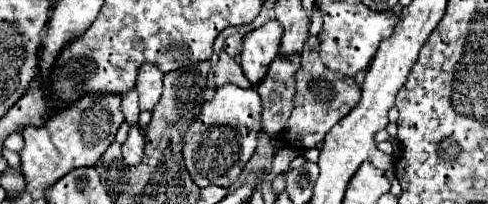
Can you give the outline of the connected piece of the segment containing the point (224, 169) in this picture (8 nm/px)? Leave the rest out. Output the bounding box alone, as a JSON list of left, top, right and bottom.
[182,84,262,188]

